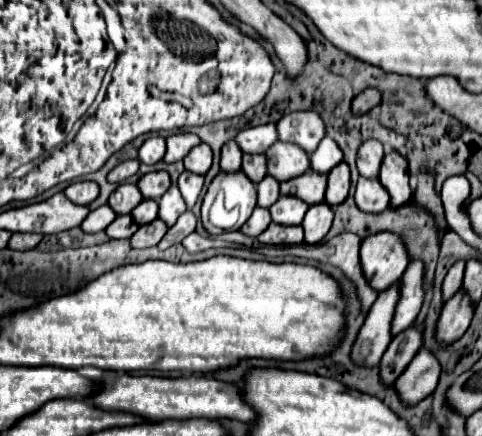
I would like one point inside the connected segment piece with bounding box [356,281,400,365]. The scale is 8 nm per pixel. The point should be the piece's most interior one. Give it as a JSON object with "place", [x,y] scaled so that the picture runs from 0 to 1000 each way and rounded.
{"place":[780,750]}

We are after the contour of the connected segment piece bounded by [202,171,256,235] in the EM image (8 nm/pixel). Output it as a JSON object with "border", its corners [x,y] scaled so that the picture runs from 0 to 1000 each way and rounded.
{"border":[[[456,392],[440,411],[440,420],[432,429],[432,443],[423,452],[423,466],[419,466],[419,511],[423,511],[427,530],[440,534],[440,539],[448,539],[452,525],[436,511],[432,489],[436,489],[436,475],[448,456],[452,438],[465,438],[473,470],[498,475],[498,502],[490,511],[490,525],[498,525],[515,507],[515,498],[523,493],[523,484],[531,475],[531,424],[502,392],[485,392],[485,397]]]}

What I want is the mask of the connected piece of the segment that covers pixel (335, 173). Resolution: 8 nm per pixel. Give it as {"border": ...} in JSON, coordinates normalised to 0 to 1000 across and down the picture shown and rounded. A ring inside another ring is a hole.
{"border":[[[710,369],[701,374],[685,397],[680,397],[680,433],[676,433],[676,466],[685,466],[689,475],[705,470],[718,447],[722,447],[722,429],[726,429],[726,388],[722,378]]]}

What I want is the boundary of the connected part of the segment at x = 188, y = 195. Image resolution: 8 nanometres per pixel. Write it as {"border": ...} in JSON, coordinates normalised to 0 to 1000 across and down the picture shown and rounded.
{"border":[[[382,392],[369,406],[369,433],[382,447],[382,461],[390,466],[390,479],[402,475],[411,447],[419,438],[419,424],[423,424],[423,401],[411,401],[411,397],[398,397],[398,392]]]}

